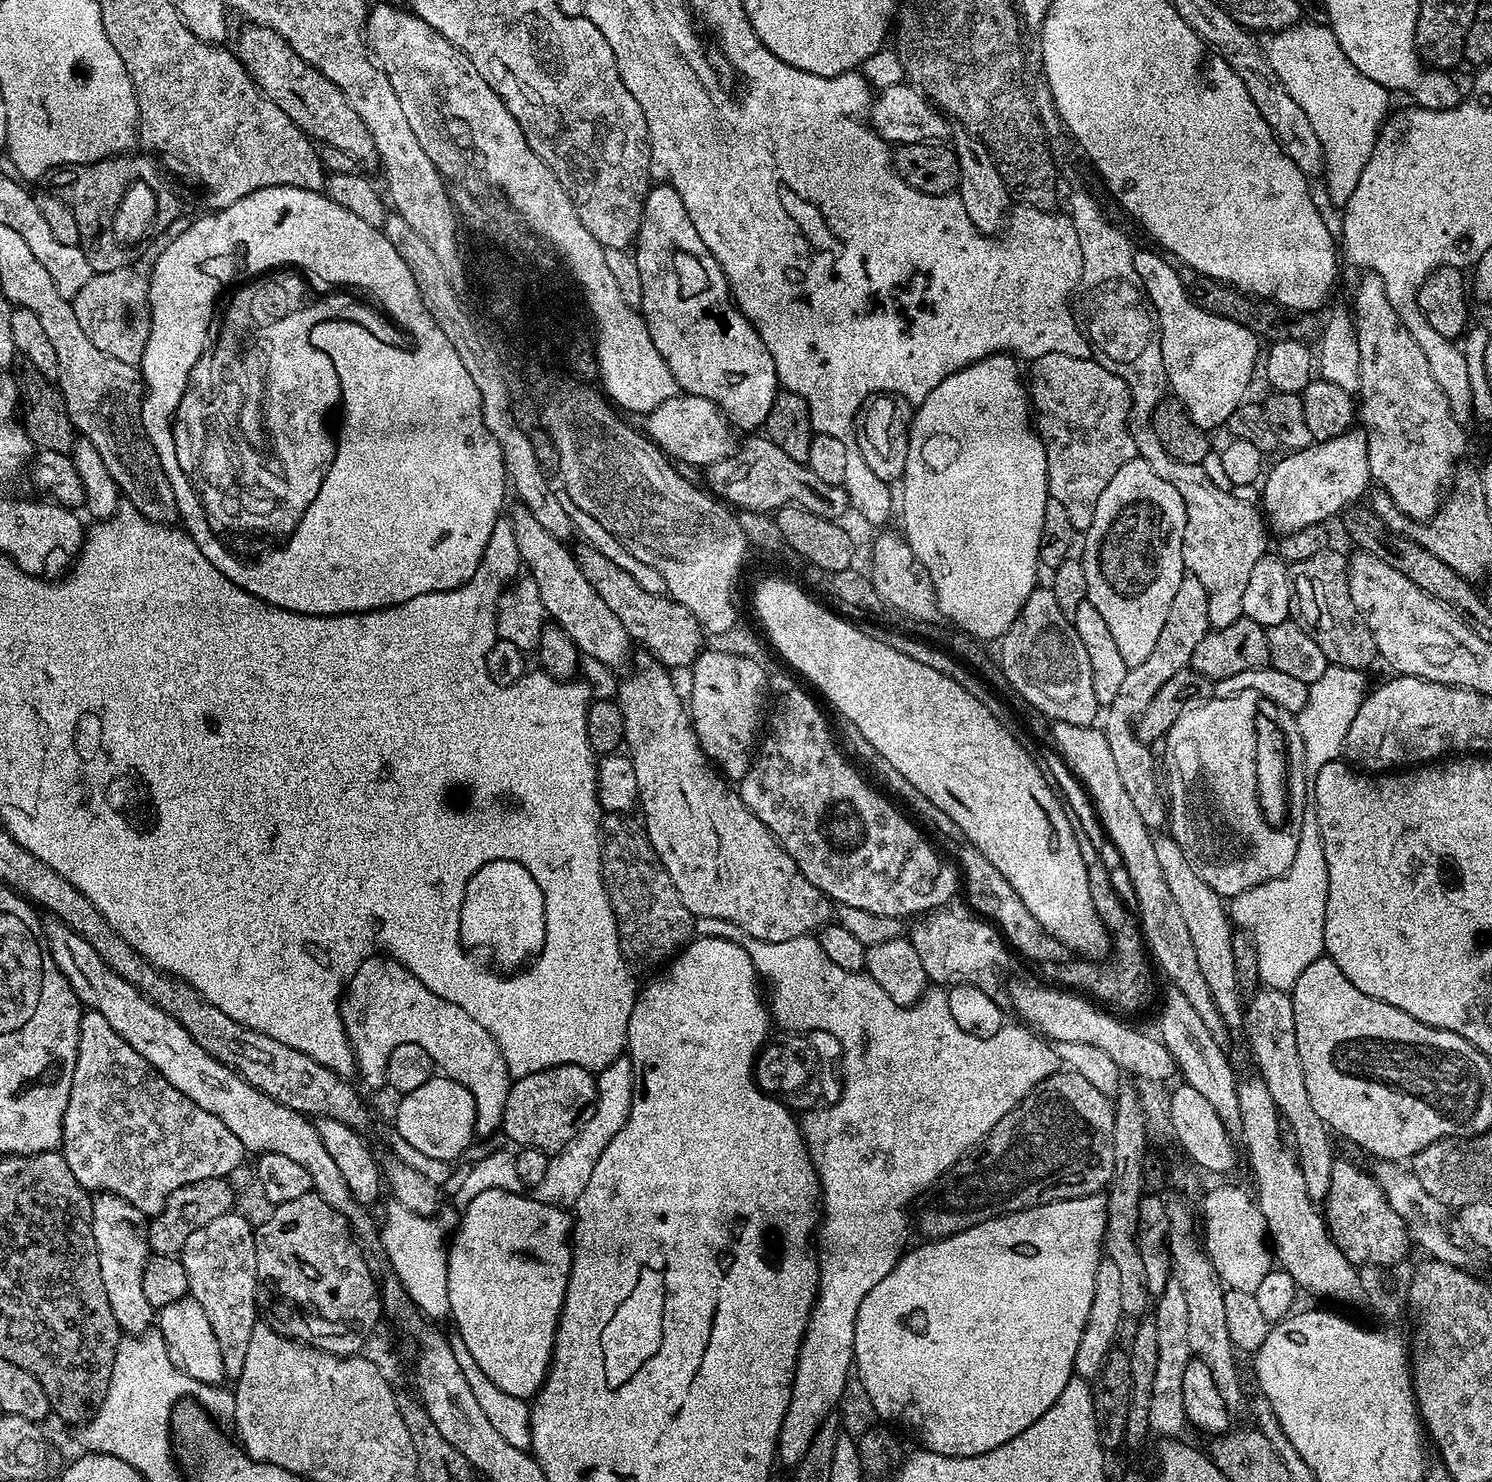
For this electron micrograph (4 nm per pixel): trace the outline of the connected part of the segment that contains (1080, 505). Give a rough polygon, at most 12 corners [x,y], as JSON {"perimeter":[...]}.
{"perimeter":[[1091,358],[1027,369],[1048,494],[1077,533],[1137,459],[1130,390]]}

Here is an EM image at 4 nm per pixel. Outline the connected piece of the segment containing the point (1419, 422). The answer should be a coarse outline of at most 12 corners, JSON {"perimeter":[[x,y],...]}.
{"perimeter":[[1364,277],[1350,315],[1371,479],[1431,520],[1468,448],[1425,354]]}

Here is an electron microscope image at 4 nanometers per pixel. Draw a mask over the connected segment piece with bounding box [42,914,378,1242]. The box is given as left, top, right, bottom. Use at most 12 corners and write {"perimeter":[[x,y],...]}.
{"perimeter":[[48,914],[58,970],[174,1090],[249,1153],[286,1154],[361,1241],[354,1198],[309,1117],[206,1054]]}

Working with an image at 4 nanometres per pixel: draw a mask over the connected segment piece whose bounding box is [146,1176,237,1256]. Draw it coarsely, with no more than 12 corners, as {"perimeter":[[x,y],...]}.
{"perimeter":[[223,1176],[174,1190],[147,1221],[149,1249],[175,1256],[237,1207]]}

